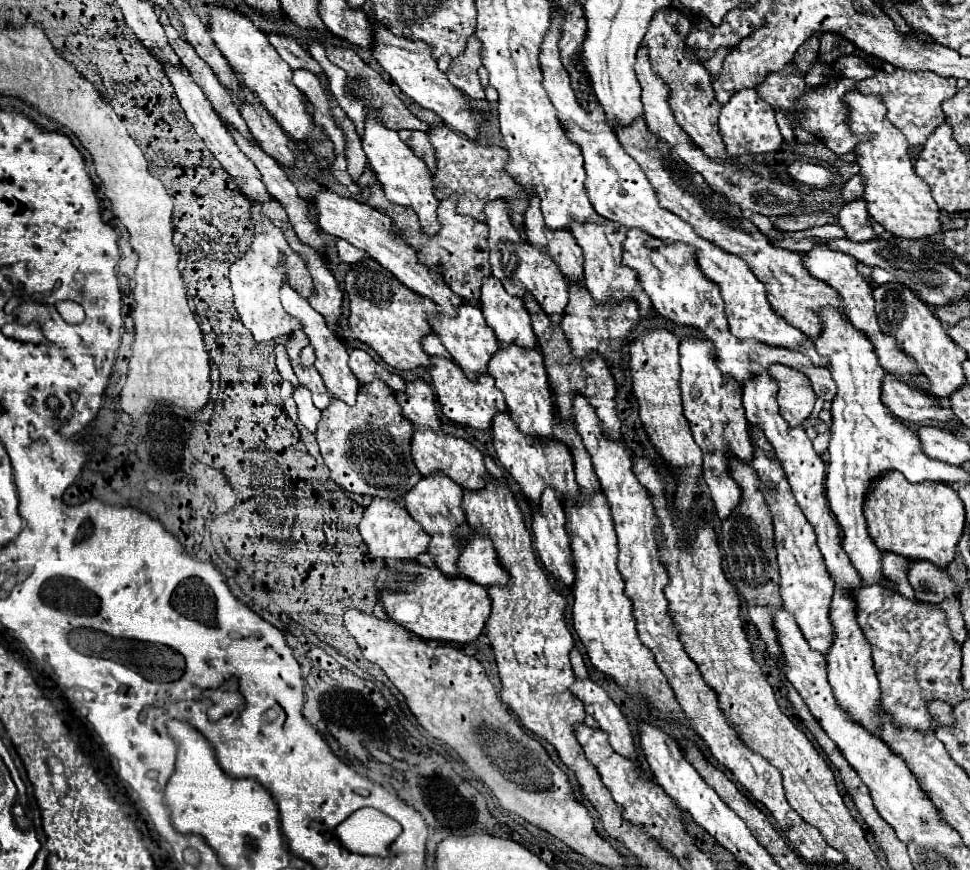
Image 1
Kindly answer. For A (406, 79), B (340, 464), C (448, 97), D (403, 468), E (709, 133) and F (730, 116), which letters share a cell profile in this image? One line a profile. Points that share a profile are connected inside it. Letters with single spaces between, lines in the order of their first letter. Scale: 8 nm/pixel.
A C
B D
E
F

